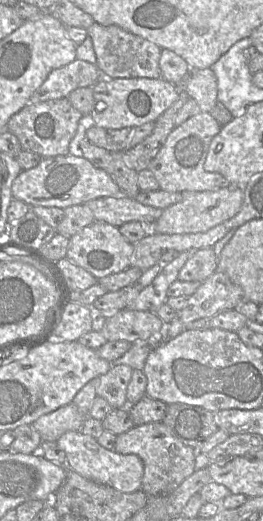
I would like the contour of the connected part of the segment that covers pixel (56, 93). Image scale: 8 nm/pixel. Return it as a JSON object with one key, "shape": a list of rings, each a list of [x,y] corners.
{"shape":[[[76,58],[68,65],[51,71],[31,96],[29,103],[68,98],[69,94],[77,88],[93,88],[101,77],[102,74],[96,64]]]}

